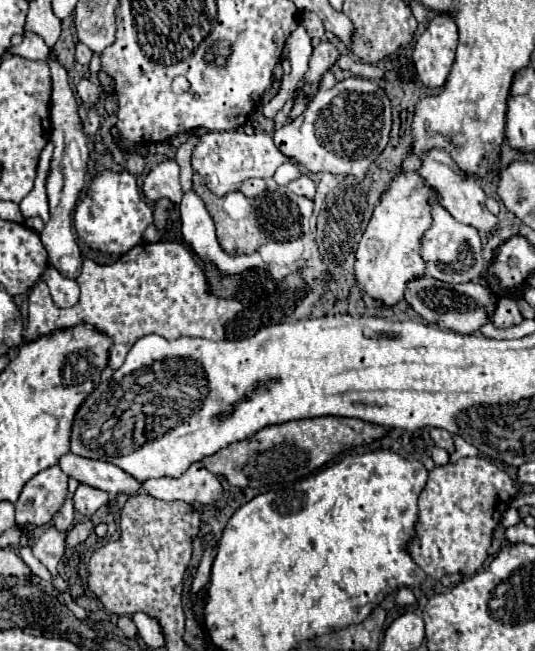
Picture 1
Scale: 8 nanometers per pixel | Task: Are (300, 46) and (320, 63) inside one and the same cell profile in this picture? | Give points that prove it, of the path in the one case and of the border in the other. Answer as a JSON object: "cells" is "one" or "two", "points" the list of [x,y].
{"cells":"two","points":[[294,100],[296,90],[299,89],[299,87],[302,85],[304,74],[307,72],[308,64],[314,49],[314,45]]}

